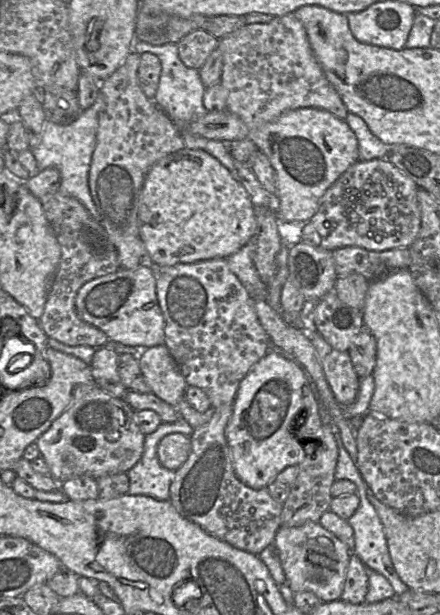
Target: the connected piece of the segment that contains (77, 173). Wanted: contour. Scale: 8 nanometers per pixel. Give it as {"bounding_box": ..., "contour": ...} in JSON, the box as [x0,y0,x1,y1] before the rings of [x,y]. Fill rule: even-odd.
{"bounding_box":[29,99,99,222],"contour":[[[99,99],[90,108],[82,110],[79,117],[69,125],[58,125],[46,120],[42,139],[36,148],[29,149],[36,160],[39,171],[56,168],[61,176],[58,192],[78,199],[91,216],[99,222],[99,216],[89,190],[89,170],[96,146]]]}

